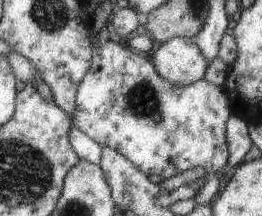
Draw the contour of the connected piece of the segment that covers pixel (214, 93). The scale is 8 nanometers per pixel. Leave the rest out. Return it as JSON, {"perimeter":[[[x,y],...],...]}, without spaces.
{"perimeter":[[[98,37],[93,39],[91,66],[85,74],[85,77],[83,77],[83,81],[79,83],[75,105],[75,113],[73,113],[72,117],[73,127],[77,127],[79,131],[83,131],[83,133],[89,135],[89,137],[97,141],[102,148],[107,145],[111,147],[111,149],[121,153],[123,157],[131,161],[131,163],[135,165],[141,173],[145,173],[145,175],[159,175],[159,177],[163,177],[164,180],[173,177],[173,175],[177,173],[194,169],[199,165],[204,167],[209,175],[215,175],[227,165],[228,147],[226,140],[226,123],[229,117],[231,117],[232,111],[229,98],[227,97],[227,93],[225,93],[225,87],[217,87],[217,85],[213,85],[213,83],[207,83],[204,79],[196,81],[191,85],[173,85],[169,83],[169,81],[164,80],[163,77],[157,73],[157,69],[153,67],[151,60],[141,57],[141,54],[131,50],[125,42],[120,40],[111,39],[107,43],[100,44]]]}

